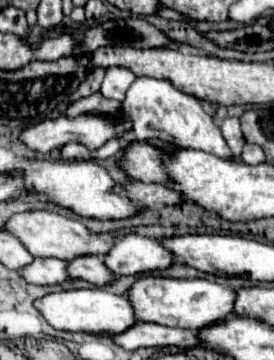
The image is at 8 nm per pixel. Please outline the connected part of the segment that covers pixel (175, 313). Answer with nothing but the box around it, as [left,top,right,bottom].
[127,276,233,330]

